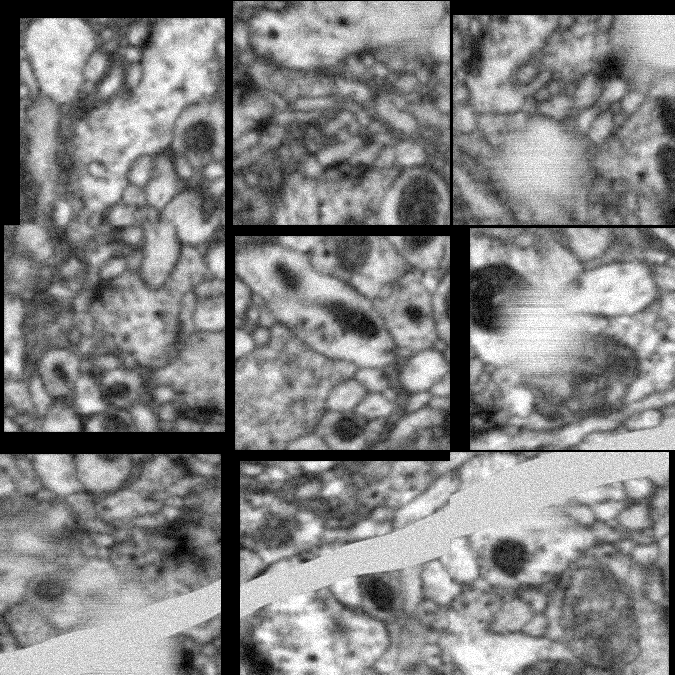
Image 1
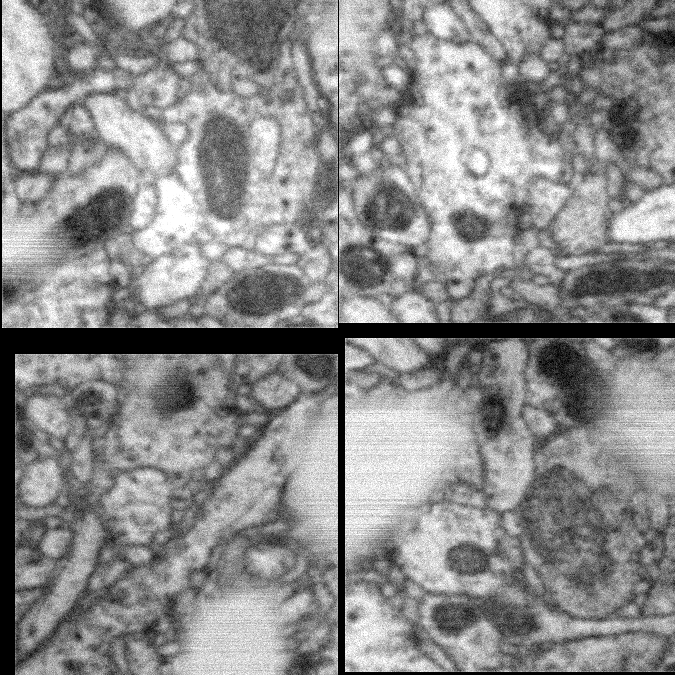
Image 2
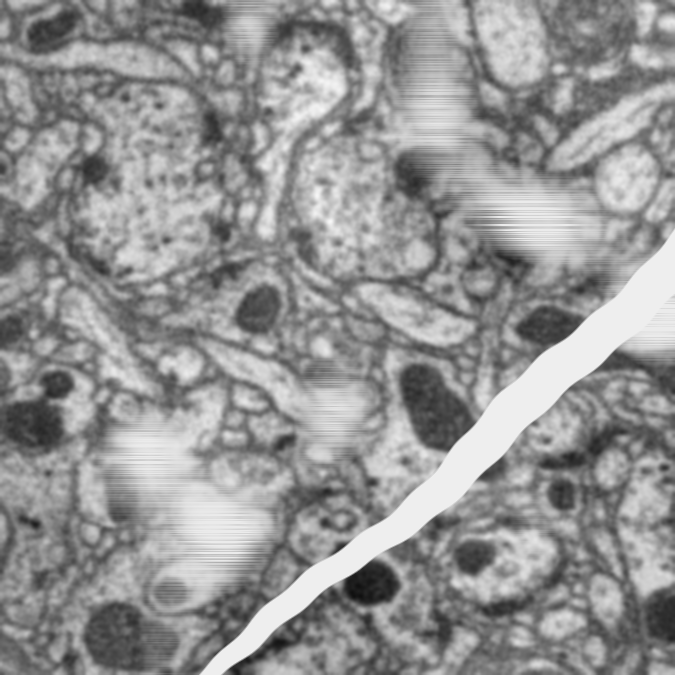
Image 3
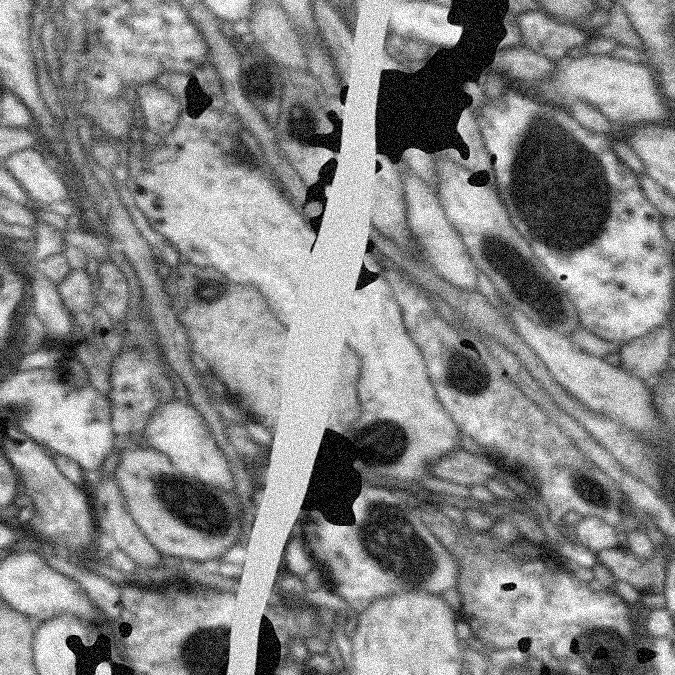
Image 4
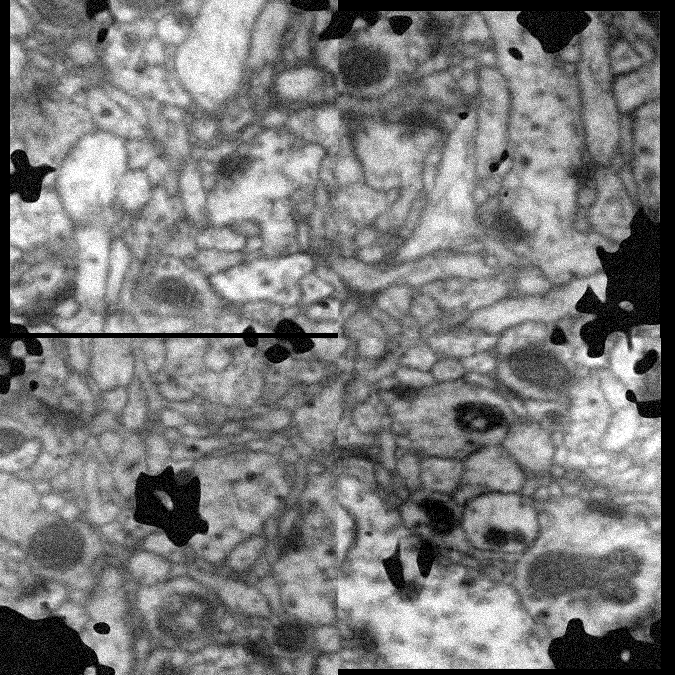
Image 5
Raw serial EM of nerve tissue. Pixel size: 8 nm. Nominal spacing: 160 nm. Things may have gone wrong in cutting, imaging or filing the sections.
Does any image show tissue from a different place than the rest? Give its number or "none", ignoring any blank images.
4

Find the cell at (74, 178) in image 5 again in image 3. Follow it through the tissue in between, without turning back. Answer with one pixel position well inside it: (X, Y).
(624, 180)

